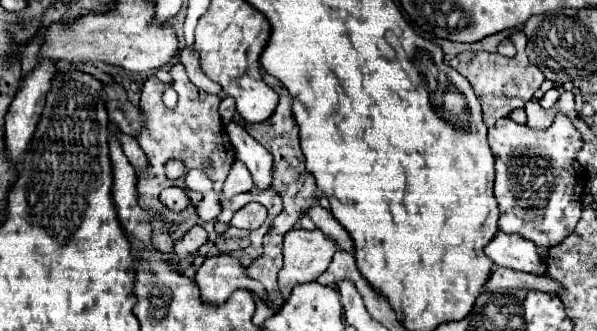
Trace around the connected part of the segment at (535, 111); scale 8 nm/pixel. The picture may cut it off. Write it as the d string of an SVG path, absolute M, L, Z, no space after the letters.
M531 99L525 105L525 113L527 113L527 125L531 129L547 129L547 125L553 123L553 117L557 115L559 105L553 105L551 109L543 109L535 99Z

